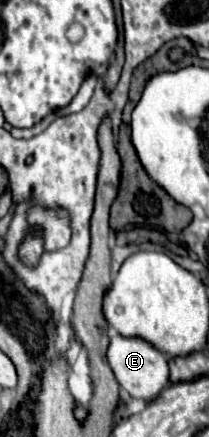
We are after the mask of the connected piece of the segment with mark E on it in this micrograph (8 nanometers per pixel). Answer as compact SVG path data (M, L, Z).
M112 335L110 345L106 351L106 359L110 369L114 371L116 381L130 393L134 399L142 401L152 401L166 385L168 385L168 357L162 355L156 347L150 343L136 339L136 337L122 337L122 335Z

